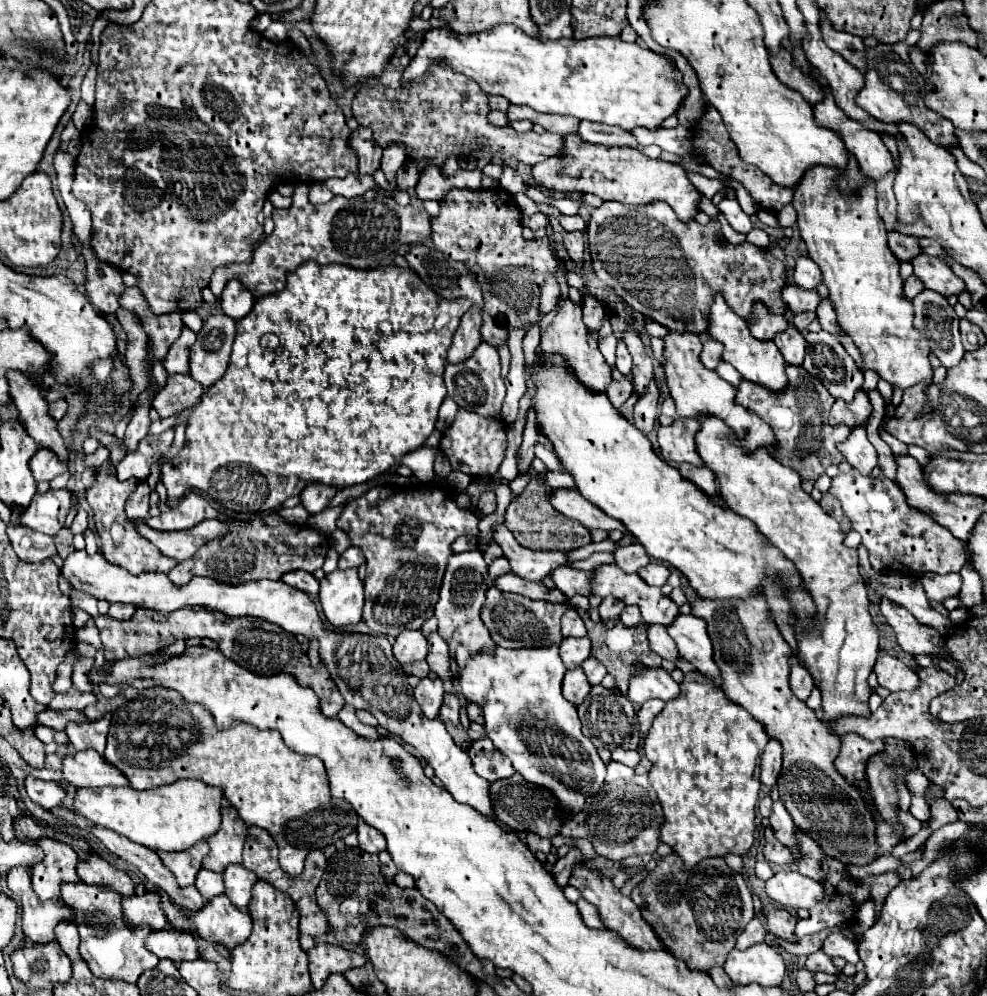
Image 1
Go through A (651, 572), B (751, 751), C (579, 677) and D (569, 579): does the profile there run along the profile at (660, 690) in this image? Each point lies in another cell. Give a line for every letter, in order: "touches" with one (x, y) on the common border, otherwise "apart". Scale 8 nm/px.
A: apart
B: touches (675, 696)
C: apart
D: apart

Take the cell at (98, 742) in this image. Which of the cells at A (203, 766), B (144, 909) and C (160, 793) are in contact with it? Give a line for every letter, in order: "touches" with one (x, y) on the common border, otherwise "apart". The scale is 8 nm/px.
A: touches (106, 736)
B: apart
C: apart

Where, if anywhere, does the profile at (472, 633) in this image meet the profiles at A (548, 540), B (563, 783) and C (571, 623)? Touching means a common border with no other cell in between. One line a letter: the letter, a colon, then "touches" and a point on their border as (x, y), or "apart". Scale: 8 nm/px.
A: apart
B: touches (470, 649)
C: apart

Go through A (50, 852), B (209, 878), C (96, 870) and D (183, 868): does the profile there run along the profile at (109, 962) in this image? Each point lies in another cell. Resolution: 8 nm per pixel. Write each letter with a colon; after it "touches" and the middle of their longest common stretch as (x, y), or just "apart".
A: touches (67, 884)
B: apart
C: touches (103, 887)
D: apart

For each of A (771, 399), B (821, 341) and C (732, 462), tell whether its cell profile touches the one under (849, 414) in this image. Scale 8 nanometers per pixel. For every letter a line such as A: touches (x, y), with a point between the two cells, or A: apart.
A: touches (829, 414)
B: touches (851, 400)
C: apart

